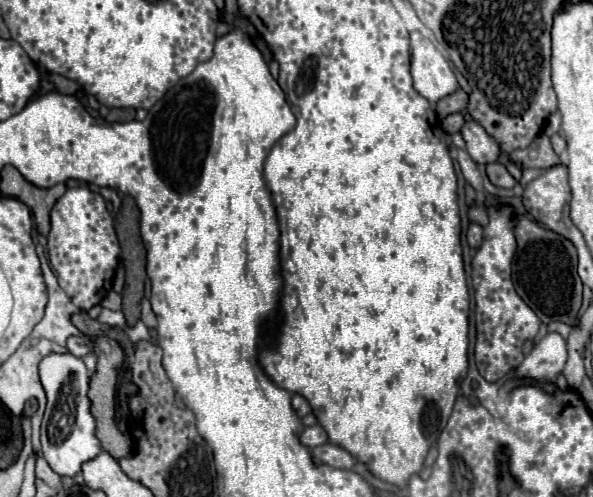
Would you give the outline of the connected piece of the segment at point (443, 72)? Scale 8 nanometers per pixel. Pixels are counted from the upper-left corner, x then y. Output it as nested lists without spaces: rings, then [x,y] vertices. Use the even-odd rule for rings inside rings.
[[[420,32],[410,34],[410,72],[414,78],[414,90],[424,96],[432,106],[452,94],[458,88],[456,76],[442,52]]]

